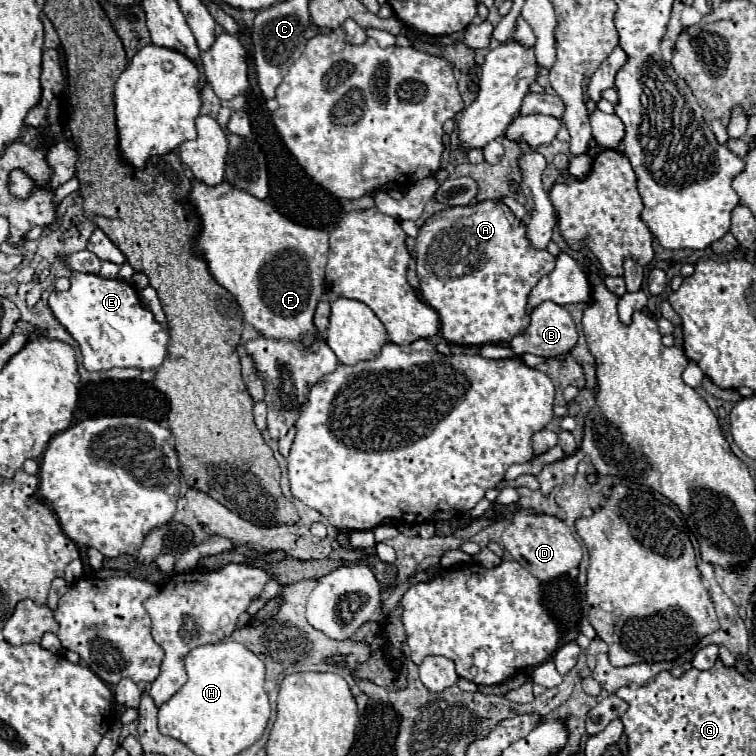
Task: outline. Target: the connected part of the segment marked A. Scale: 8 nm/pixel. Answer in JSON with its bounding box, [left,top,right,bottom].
[415,200,555,346]

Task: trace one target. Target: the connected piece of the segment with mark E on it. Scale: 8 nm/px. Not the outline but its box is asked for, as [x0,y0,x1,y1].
[49,274,167,372]

